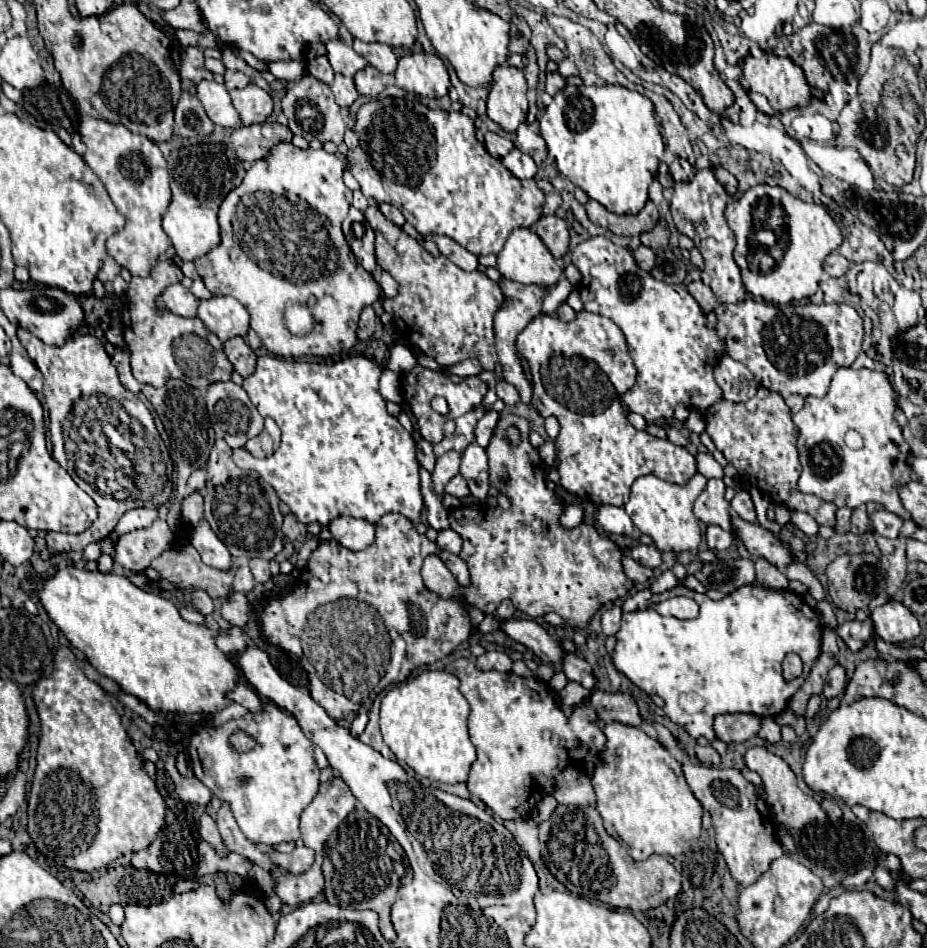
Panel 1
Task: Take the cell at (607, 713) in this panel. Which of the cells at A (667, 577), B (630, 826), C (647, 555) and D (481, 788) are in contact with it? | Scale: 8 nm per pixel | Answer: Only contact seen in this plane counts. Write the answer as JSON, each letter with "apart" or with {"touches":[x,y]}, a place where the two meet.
{"A":"apart","B":{"touches":[621,722]},"C":"apart","D":{"touches":[595,713]}}

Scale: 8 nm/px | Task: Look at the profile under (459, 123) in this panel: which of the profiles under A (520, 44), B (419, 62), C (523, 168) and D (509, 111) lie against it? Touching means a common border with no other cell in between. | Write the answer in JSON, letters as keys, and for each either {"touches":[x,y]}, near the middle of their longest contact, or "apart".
{"A":"apart","B":{"touches":[416,95]},"C":{"touches":[512,173]},"D":"apart"}

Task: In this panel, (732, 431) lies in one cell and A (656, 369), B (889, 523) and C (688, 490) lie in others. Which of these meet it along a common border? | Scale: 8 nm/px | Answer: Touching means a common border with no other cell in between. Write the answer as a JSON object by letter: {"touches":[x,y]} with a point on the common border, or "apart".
{"A":{"touches":[712,404]},"B":"apart","C":"apart"}

